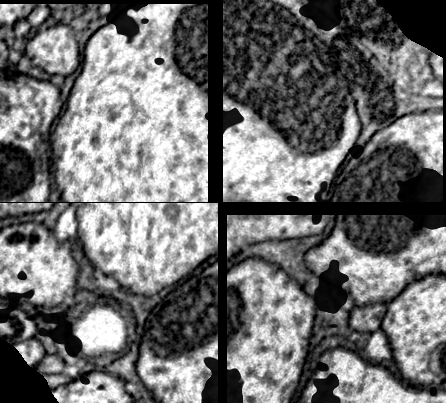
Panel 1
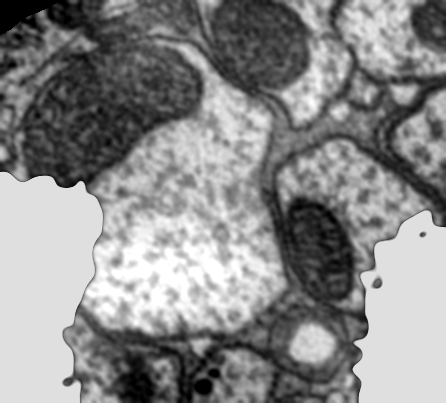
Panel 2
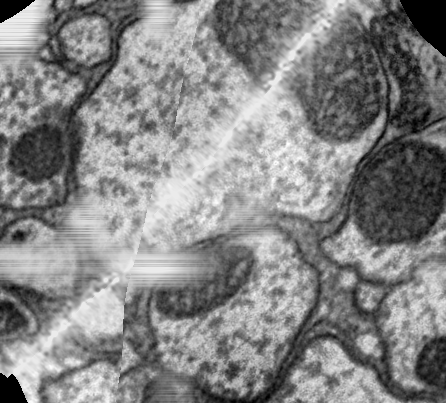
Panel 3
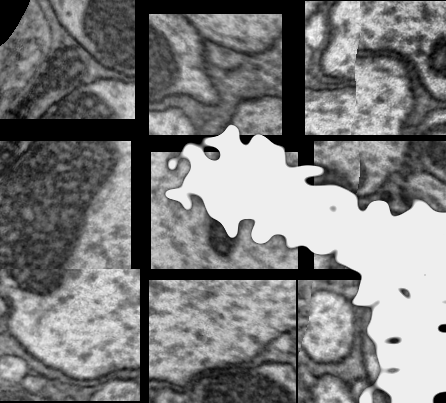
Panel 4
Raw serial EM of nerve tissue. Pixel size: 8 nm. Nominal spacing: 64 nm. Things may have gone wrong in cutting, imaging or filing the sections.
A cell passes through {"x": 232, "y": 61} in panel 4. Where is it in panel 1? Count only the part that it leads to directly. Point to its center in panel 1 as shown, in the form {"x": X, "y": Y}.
{"x": 366, "y": 319}

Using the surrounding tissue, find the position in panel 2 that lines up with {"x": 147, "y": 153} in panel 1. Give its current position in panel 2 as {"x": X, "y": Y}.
{"x": 166, "y": 236}

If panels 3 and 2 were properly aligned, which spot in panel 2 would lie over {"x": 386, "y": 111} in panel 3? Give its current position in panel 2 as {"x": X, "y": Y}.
{"x": 177, "y": 37}

